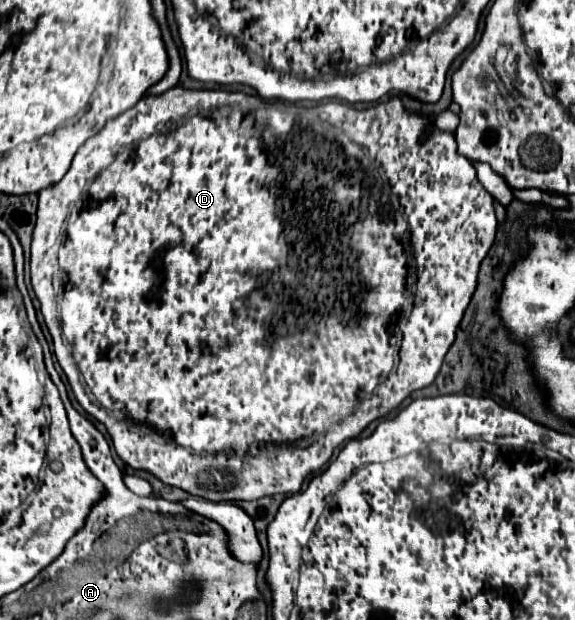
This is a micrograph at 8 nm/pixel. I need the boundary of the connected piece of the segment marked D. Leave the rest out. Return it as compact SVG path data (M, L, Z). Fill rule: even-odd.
M173 87L173 89L169 89L169 91L161 93L161 95L145 95L145 97L141 97L131 109L127 109L119 117L107 121L105 127L99 133L95 133L91 139L87 139L87 143L77 151L77 155L75 155L69 171L65 173L65 177L61 181L57 181L55 185L51 185L51 187L47 187L47 189L43 189L39 193L37 225L33 229L30 247L31 285L35 289L35 295L37 295L39 303L41 303L41 313L45 317L47 329L51 333L54 354L59 365L63 367L69 383L71 383L71 389L73 389L79 405L91 417L95 417L97 421L101 421L107 427L107 431L109 431L109 435L113 439L113 447L115 447L117 455L127 465L131 465L133 469L149 471L149 473L157 475L163 483L179 487L179 489L185 489L187 493L203 497L203 499L209 499L209 501L239 501L239 499L255 501L255 499L277 495L277 493L293 495L293 493L297 493L301 489L301 485L303 485L303 481L305 481L305 477L309 473L321 469L331 459L331 455L333 455L337 445L341 445L343 441L359 437L367 429L369 423L389 415L413 391L423 389L423 387L427 387L427 385L431 385L435 381L435 377L437 377L437 373L439 373L439 369L443 365L443 357L449 351L451 343L455 341L455 331L457 331L459 321L461 321L461 317L463 317L463 313L465 313L465 309L467 309L467 305L471 301L471 295L475 291L479 265L481 265L483 257L487 255L489 247L493 245L495 231L497 231L497 217L495 217L495 209L493 209L493 197L477 181L477 175L475 175L475 169L473 169L471 161L457 153L455 135L453 133L443 133L443 131L433 127L433 135L427 141L421 141L421 133L423 133L423 127L427 123L429 121L425 117L415 115L415 113L407 113L403 109L399 97L393 97L387 103L379 103L379 105L373 105L373 107L367 107L367 109L363 110L353 109L352 105L337 101L329 101L328 103L317 105L317 107L311 107L311 109L307 109L307 107L299 107L297 109L297 105L293 105L293 103L267 103L267 101L259 101L259 97L249 97L249 95L243 95L243 93L229 93L229 91L217 91L217 89L215 91L207 91L207 89ZM293 127L297 127L297 139L289 139L289 133L293 131ZM303 141L305 141L305 155L297 153L297 147L301 147ZM405 215L407 215L407 221L409 221L411 243L409 243L409 235L407 235ZM411 297L413 297L413 309L411 309L411 315L407 317L403 339L401 339L401 325L405 321L405 313L409 309ZM51 315L55 317L57 329L59 329L55 333L51 331ZM397 351L399 351L399 365L393 369L395 353Z

